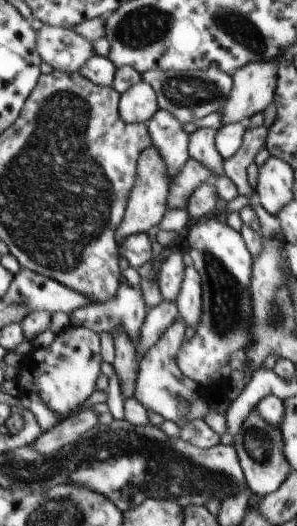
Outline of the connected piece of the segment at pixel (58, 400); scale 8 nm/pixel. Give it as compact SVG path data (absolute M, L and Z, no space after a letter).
M70 324L55 335L50 346L35 348L27 359L17 377L21 389L29 393L35 390L46 407L57 416L75 414L75 410L79 410L95 392L95 382L102 374L99 333Z

